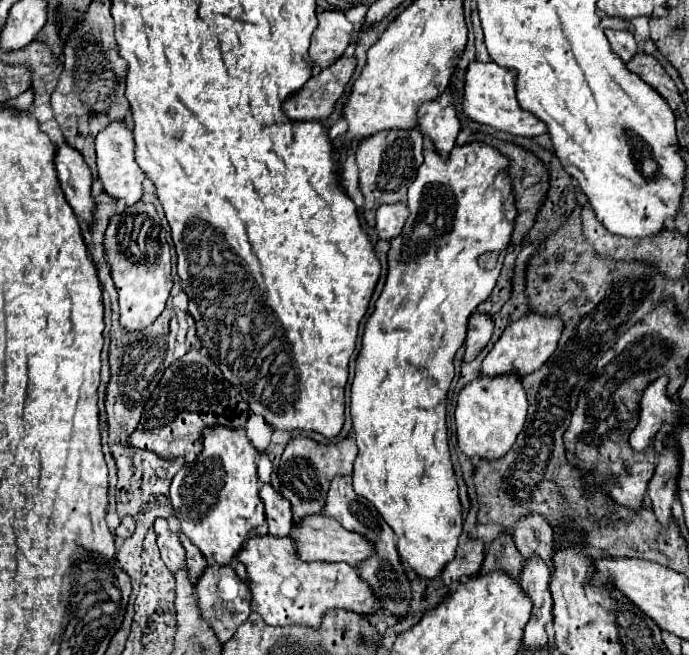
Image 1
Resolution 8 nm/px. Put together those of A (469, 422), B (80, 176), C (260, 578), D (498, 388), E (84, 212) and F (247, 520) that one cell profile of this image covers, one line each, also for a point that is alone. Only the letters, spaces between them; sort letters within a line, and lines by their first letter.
A D
B E
C
F

